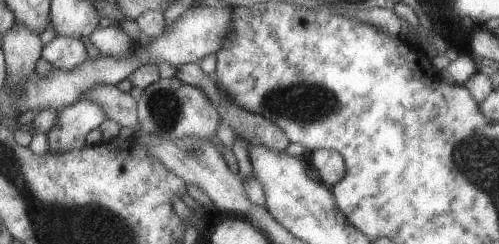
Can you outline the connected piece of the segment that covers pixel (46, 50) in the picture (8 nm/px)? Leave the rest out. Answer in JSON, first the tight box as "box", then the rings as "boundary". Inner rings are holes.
{"box":[42,35,88,71],"boundary":[[[56,35],[48,45],[43,45],[42,57],[55,68],[72,71],[88,59],[88,53],[82,40]]]}

